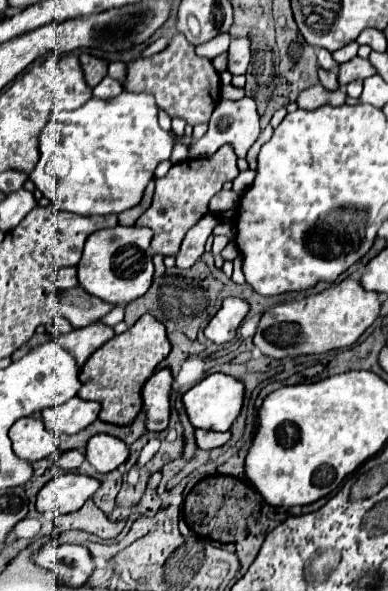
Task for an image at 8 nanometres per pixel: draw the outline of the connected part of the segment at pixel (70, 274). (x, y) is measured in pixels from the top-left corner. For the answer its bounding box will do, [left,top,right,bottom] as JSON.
[61,268,77,292]

